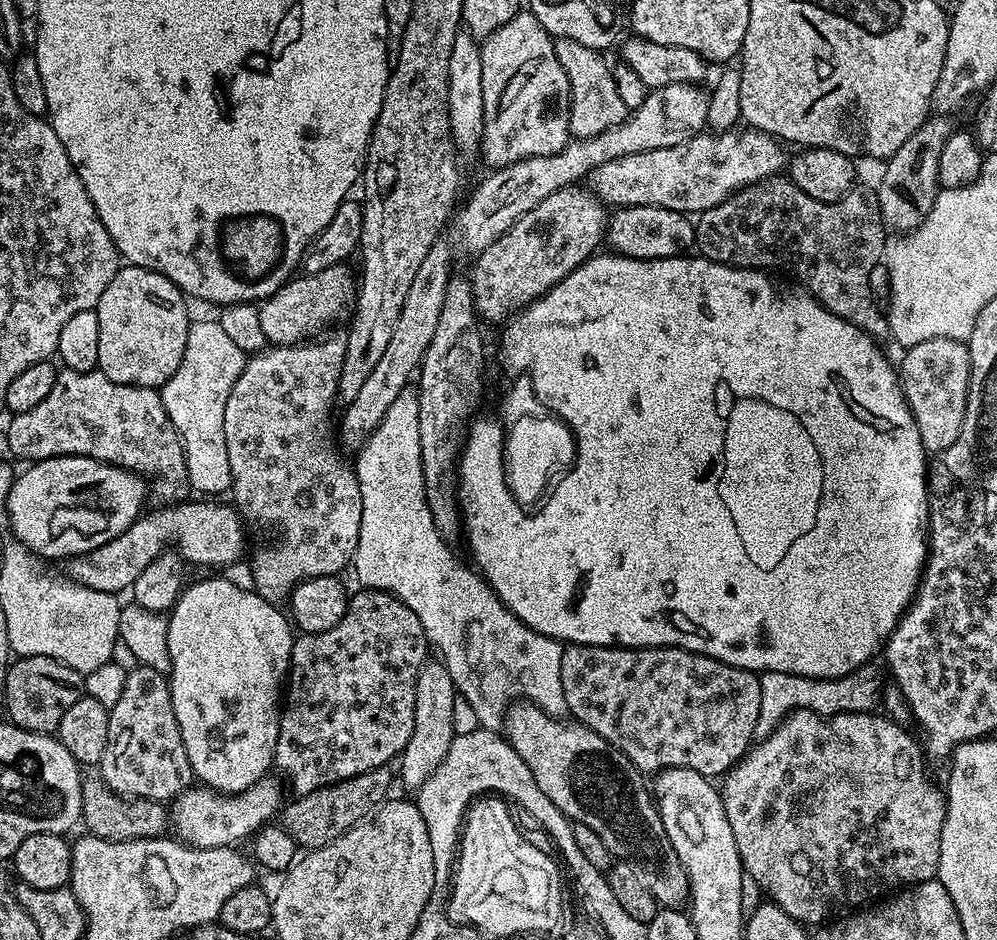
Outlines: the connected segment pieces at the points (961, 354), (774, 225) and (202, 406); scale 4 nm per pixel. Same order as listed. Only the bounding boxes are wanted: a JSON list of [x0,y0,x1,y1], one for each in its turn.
[[898,338,972,453],[694,178,888,338],[159,319,246,498]]

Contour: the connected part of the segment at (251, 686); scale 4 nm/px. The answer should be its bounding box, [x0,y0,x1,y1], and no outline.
[166,580,294,794]

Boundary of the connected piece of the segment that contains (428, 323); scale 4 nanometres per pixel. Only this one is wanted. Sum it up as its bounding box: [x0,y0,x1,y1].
[339,238,453,450]

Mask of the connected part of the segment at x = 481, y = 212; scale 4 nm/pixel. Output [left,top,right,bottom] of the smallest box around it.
[454,84,708,254]

